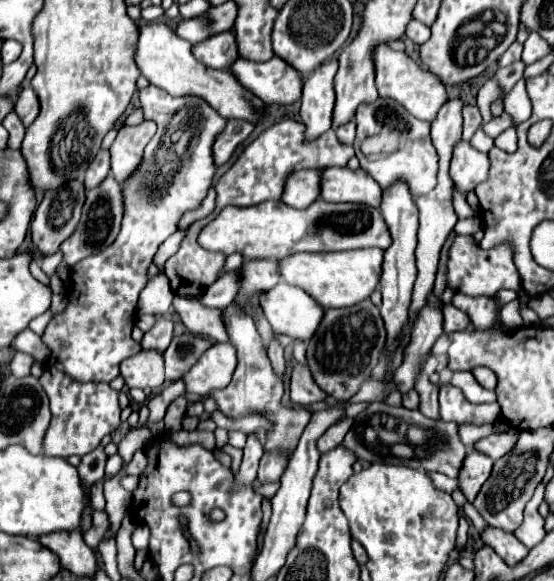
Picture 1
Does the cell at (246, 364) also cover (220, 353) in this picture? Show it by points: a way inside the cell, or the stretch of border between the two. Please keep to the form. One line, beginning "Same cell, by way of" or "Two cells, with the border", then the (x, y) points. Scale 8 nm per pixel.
Two cells, with the border (210, 395), (213, 390), (226, 388), (229, 385), (233, 372), (237, 367), (235, 347), (228, 343)

